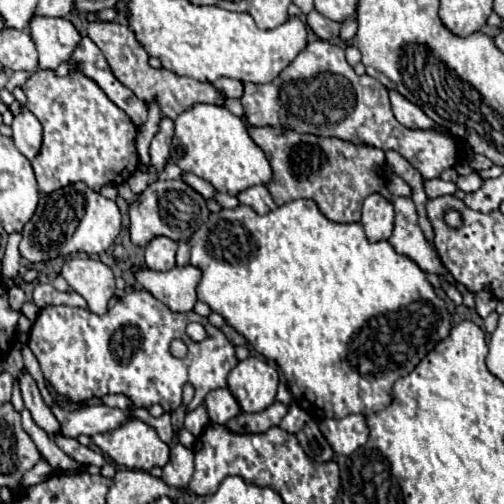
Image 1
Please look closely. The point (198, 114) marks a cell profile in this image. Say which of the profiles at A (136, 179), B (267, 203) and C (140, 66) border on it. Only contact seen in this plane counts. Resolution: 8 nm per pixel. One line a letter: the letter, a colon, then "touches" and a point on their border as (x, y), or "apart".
A: apart
B: touches (251, 186)
C: touches (197, 104)

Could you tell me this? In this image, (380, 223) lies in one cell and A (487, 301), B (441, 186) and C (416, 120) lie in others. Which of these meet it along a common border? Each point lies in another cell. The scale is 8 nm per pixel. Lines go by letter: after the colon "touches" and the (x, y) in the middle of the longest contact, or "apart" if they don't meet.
A: apart
B: apart
C: apart

